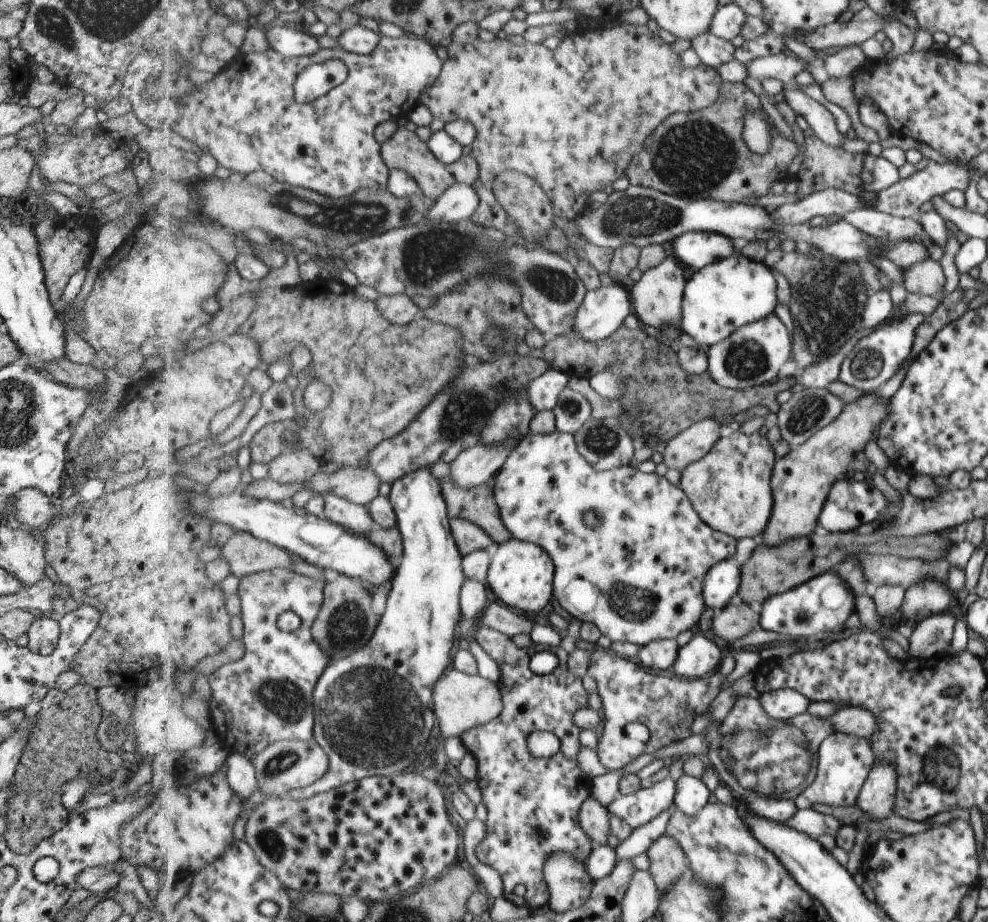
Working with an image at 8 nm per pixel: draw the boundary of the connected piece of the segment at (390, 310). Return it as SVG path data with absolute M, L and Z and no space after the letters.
M382 295L377 301L380 312L396 325L409 325L423 315L410 295Z

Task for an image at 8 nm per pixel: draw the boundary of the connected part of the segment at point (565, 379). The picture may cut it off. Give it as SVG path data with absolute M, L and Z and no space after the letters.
M551 368L544 376L530 384L531 401L540 411L555 410L561 401L564 390L568 388L571 375L563 370Z

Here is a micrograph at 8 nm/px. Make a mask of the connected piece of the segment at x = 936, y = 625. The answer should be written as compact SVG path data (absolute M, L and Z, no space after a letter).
M949 614L926 617L914 625L909 637L909 656L925 659L942 653L951 644L956 618Z

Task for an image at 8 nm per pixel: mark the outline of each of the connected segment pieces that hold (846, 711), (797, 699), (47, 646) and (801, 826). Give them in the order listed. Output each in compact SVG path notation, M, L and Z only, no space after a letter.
M838 707L829 717L833 732L870 739L877 729L875 716L860 707Z
M789 687L777 690L767 689L760 700L770 716L785 722L790 722L800 714L806 714L811 703L805 694Z
M42 615L28 629L27 647L38 655L49 655L56 648L60 633L59 622Z
M814 808L800 809L798 814L786 824L797 828L800 832L809 834L816 840L826 836L826 834L835 837L836 832L843 826L834 816L823 814L818 810L814 810Z

